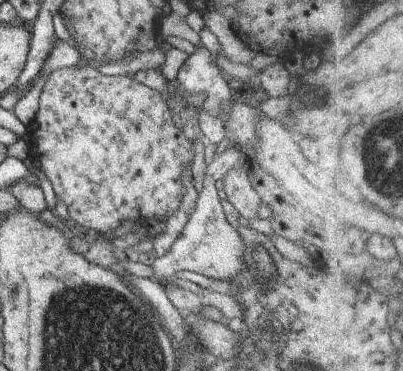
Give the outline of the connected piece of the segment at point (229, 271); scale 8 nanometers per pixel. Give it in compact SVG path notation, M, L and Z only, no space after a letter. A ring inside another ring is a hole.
M206 185L197 192L197 205L194 206L176 241L172 242L169 252L160 257L152 257L148 262L154 272L151 280L161 281L161 278L180 270L190 270L208 278L231 282L244 268L244 244L238 232L228 224L225 204L216 194L217 186Z

